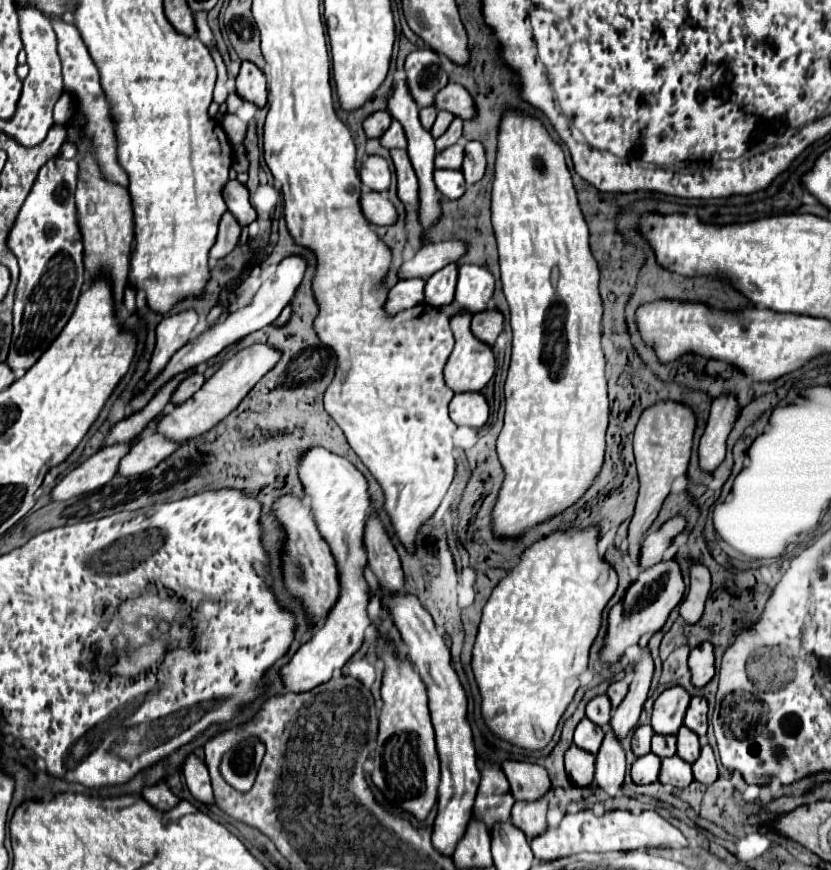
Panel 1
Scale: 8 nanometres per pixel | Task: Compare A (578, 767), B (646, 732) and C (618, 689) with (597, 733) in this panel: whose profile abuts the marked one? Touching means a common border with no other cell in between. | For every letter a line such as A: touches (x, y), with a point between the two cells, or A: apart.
A: touches (584, 749)
B: apart
C: apart

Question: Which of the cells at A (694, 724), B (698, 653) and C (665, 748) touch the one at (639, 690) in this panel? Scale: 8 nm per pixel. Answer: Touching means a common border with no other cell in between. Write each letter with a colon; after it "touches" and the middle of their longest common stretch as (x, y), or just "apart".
A: apart
B: apart
C: apart

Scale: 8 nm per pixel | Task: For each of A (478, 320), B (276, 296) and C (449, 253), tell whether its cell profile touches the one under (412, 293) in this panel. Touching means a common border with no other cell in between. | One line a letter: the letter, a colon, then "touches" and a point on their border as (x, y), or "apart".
A: apart
B: apart
C: touches (412, 278)

